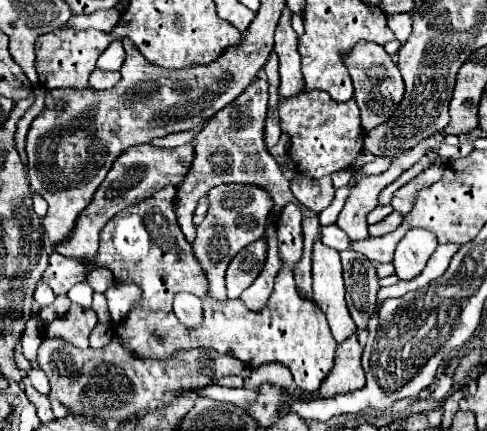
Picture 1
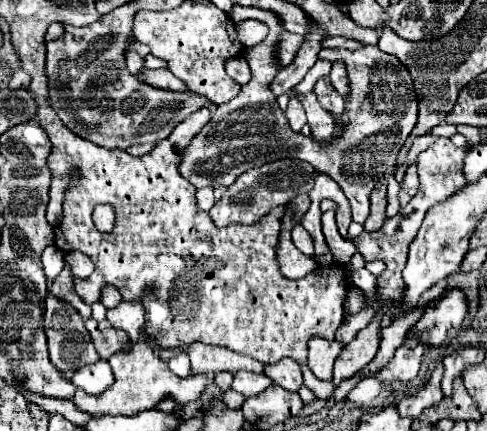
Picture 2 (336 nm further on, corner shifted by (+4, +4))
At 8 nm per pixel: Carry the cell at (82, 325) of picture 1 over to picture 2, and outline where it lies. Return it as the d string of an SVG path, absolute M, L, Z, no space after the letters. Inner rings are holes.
M86 321L86 329L92 335L92 343L100 355L100 359L110 359L114 353L126 353L130 349L130 339L122 329L112 327L108 321Z

